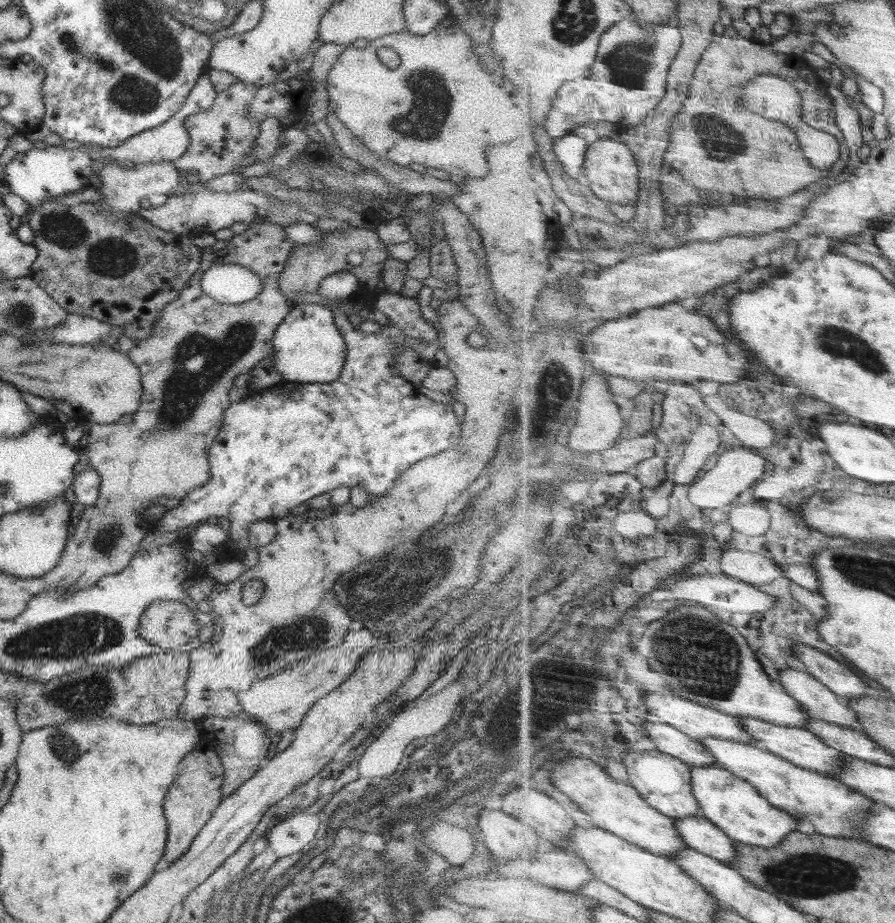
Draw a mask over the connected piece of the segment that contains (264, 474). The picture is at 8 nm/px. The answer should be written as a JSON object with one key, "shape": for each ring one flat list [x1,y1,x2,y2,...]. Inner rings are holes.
{"shape":[[388,291,382,292,375,303,377,310,387,316,391,324,382,325,382,330,376,335,368,335,366,332,355,330,348,320,342,309,333,308,333,319,335,325,338,327,340,334,344,337,346,351,346,360,344,361,340,376,327,384,322,383,297,383,296,381,286,381,279,383,270,389,254,391,247,394,239,402,233,402,224,411,222,426,215,436,214,443,210,446,209,464,211,471,211,478,206,482,202,488,194,488,182,499,176,508,168,510,160,522,158,522,158,530,160,532,172,532,178,528,187,528,192,524,200,524,207,521,212,521,216,518,226,518,231,524,229,536,234,541,240,550,245,551,247,548,254,547,248,542,248,526,258,522,258,520,266,520,274,522,275,520,285,518,287,514,296,508,298,505,309,501,311,497,330,493,332,490,345,486,350,490,354,488,364,488,370,497,381,497,390,492,390,488,394,488,394,482,402,476,402,472,406,472,412,464,416,464,427,457,434,456,450,450,459,443,460,440,460,423,461,421,454,415,452,410,452,403,438,403,428,399,425,395,419,392,418,387,414,386,411,382,404,380,403,376,394,368,395,362,395,344,403,346,412,346,414,348,422,348,429,344,430,341,438,338,437,330,433,327,432,323,427,323,422,317,419,302,416,298,403,297,401,294,390,293]]}

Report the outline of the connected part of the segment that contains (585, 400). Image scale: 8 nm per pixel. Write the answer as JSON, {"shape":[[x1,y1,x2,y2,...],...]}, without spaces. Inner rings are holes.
{"shape":[[593,372,592,375,588,374,585,380,584,396,580,402,580,420,574,428,574,438,570,446,574,446,574,450,582,454,596,454,618,446,618,441,623,439,622,432,625,431,624,416,620,413,620,406,610,397,613,392,608,388,604,374]]}

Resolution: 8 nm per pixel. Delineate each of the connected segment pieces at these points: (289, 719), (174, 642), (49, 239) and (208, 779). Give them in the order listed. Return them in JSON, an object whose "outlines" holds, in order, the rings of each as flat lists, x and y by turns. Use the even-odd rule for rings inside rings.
{"outlines":[[[364,627,360,630,349,630,342,644,316,650,292,668,255,680,250,688,239,692,238,698,243,711,252,715,265,730,281,734,285,731,295,732,312,703,338,688,356,670,366,651,369,652,390,642]],[[155,600,139,621,139,633,163,651,192,642,201,627,189,606,177,600]],[[46,201,30,215,28,224,34,231,34,240,31,244,36,248,38,255,38,259,32,263,30,276,40,285,40,288,45,290,68,313,92,317,113,327,118,327,124,336,137,342,147,338,152,332,155,320,162,315,163,308,169,302,176,300,180,291,187,287,190,277,198,270,200,259,203,256,203,250,196,247,190,237,162,230,145,218,138,216,137,213,101,210,97,203,78,203,68,206,54,201]],[[201,718,194,720,194,724,201,731,200,740,181,760,178,778,167,790,163,800,164,814,168,823,164,856,171,863,188,850,198,832,210,820,212,813,223,800,221,784,223,783,224,764,214,748,214,740,208,740,201,720]]]}

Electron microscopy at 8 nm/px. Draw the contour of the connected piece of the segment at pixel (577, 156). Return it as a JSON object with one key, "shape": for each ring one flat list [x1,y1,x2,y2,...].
{"shape":[[570,134,564,139,555,142,555,153,563,167,568,168,567,173,574,178,582,176,585,167,588,149,591,142,577,134]]}

